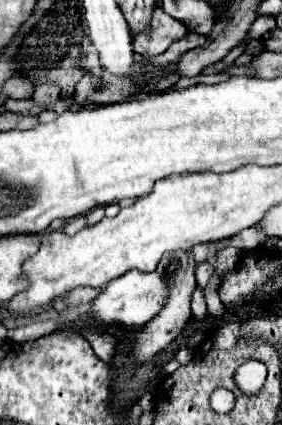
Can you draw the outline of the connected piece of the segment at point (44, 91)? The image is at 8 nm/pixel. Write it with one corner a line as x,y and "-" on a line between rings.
39,84
31,96
31,100
39,106
53,106
59,100
59,88
51,84

